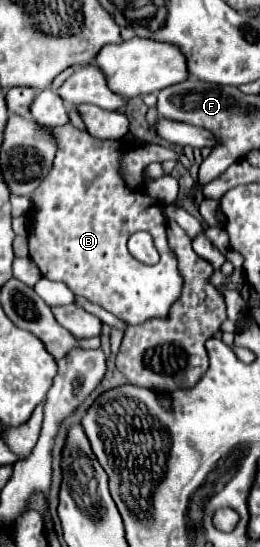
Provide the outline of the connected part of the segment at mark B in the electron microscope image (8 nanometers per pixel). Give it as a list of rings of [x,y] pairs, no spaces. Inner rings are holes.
[[[65,124],[53,130],[57,132],[59,150],[53,162],[53,170],[33,194],[35,210],[31,214],[29,258],[39,266],[45,278],[65,282],[73,294],[85,296],[127,324],[141,324],[147,318],[165,316],[171,304],[181,296],[183,282],[181,272],[177,270],[177,256],[173,250],[169,250],[169,242],[165,238],[165,216],[161,202],[155,202],[143,190],[129,190],[125,186],[123,178],[119,176],[119,158],[125,152],[123,142],[93,138],[87,132],[73,128],[73,124]],[[141,230],[153,236],[161,254],[161,260],[155,266],[141,264],[127,250],[129,236]]]

